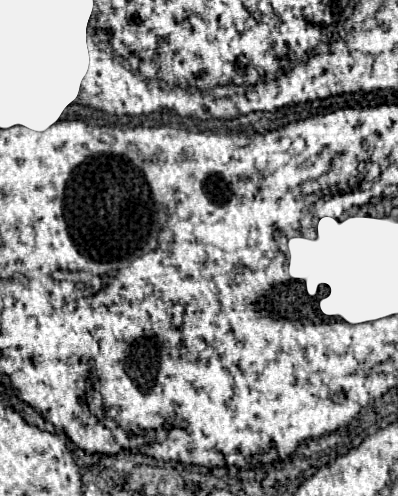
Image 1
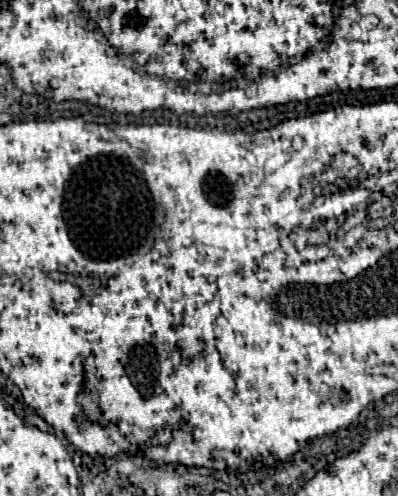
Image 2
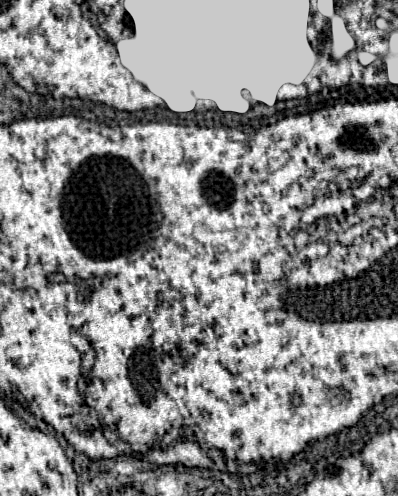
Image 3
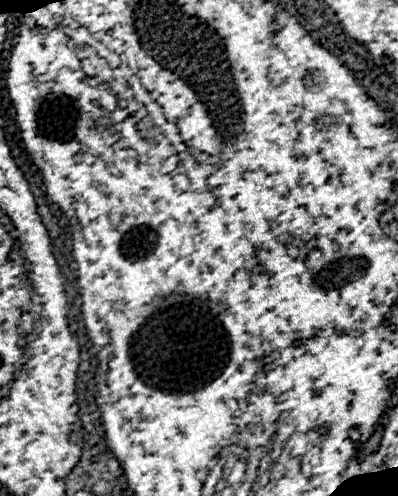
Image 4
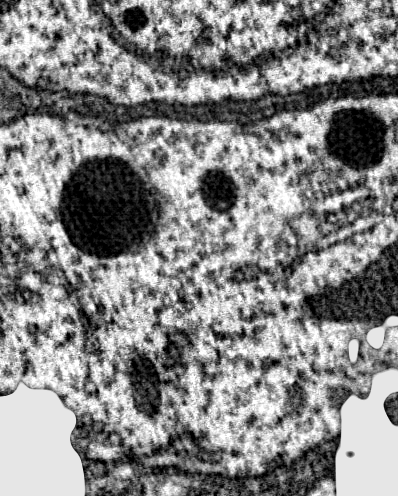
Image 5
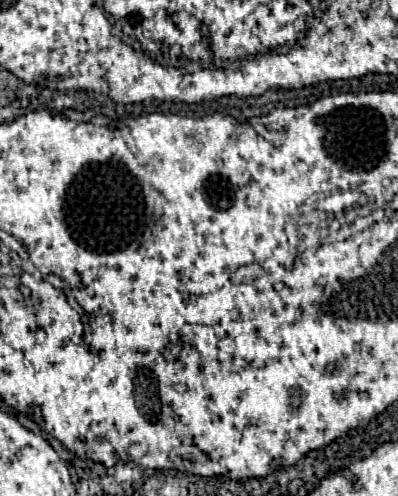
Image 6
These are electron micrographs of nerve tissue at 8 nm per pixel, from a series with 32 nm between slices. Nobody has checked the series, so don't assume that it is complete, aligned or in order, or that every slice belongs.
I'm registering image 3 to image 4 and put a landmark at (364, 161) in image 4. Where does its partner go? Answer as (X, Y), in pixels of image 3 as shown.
(248, 428)

